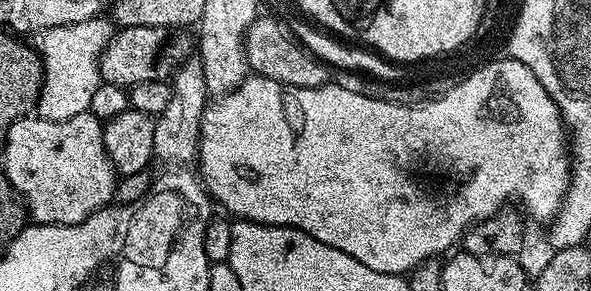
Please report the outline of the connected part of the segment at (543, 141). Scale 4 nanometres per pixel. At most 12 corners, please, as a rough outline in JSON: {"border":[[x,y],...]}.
{"border":[[530,67],[415,105],[249,75],[204,108],[233,218],[411,274],[570,137]]}

